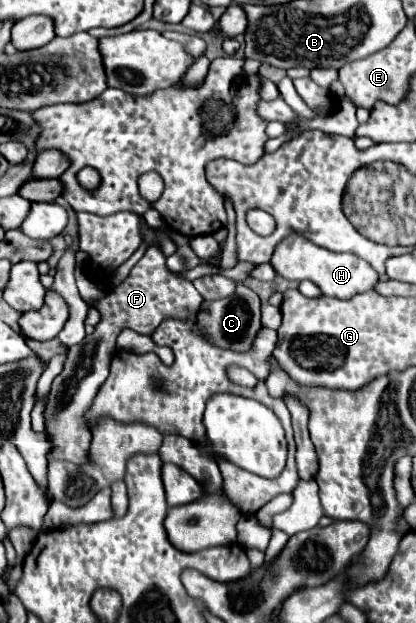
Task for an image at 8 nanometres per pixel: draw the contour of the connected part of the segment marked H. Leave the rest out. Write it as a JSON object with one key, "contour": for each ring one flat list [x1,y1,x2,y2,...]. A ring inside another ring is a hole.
{"contour":[[298,233,284,237,276,245,270,265,284,279,296,279,296,281,308,279,308,281,316,283,324,295,336,297,336,299,348,299,352,295,358,295,360,291,370,291,374,287,374,283,378,281,376,271,372,271,372,267,368,263,364,263,364,259,360,259,356,255,332,253,324,247,316,247,312,241,308,241,306,237,302,237]]}

